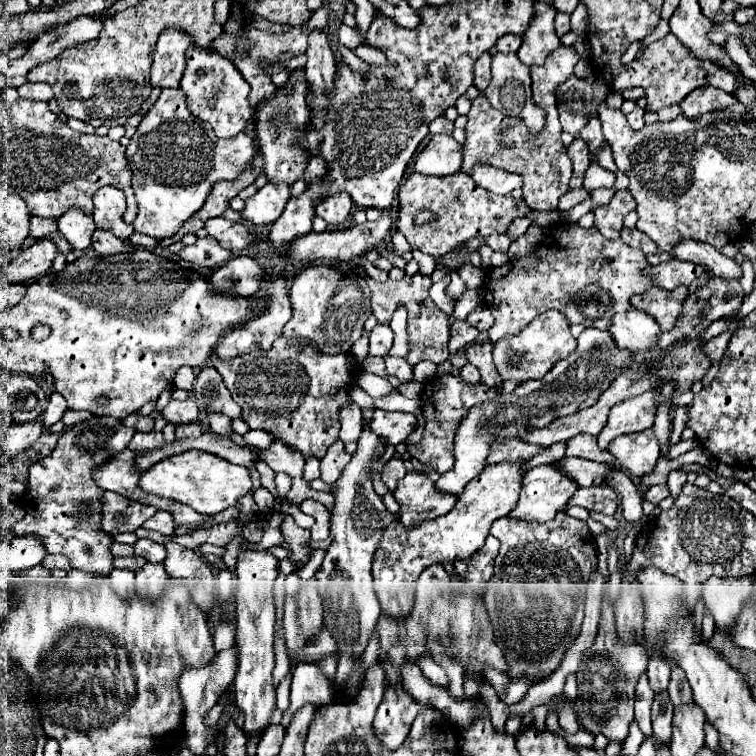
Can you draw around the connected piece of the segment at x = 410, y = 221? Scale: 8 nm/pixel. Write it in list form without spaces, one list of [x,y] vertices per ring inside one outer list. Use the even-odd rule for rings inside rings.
[[[412,173],[398,193],[400,211],[396,219],[396,229],[408,239],[408,243],[432,257],[440,257],[460,243],[492,233],[506,233],[506,227],[512,219],[524,217],[528,213],[528,205],[522,199],[514,199],[510,195],[496,195],[476,185],[470,175],[454,173],[446,177],[428,177]],[[418,211],[434,211],[436,217],[424,225],[416,225],[414,217]]]

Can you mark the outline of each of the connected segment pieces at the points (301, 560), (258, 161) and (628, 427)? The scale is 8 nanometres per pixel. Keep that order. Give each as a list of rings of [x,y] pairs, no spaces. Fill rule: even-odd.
[[[284,513],[284,521],[280,525],[282,537],[284,541],[280,543],[280,547],[288,549],[288,559],[296,563],[296,571],[300,571],[312,557],[312,547],[310,547],[310,531],[302,529],[296,525],[296,521],[292,519],[292,515]]]
[[[258,153],[256,159],[252,161],[252,169],[244,171],[238,179],[216,183],[216,187],[212,187],[212,191],[210,191],[204,207],[202,207],[200,211],[196,211],[196,215],[192,215],[192,219],[188,219],[188,221],[182,225],[181,231],[177,232],[172,238],[160,240],[159,245],[168,247],[180,241],[186,233],[196,233],[198,229],[202,229],[204,223],[206,223],[210,217],[220,217],[220,215],[228,209],[228,203],[240,193],[240,189],[252,185],[254,179],[256,179],[260,173],[262,173],[262,153]]]
[[[642,393],[638,397],[626,399],[622,403],[616,403],[610,409],[608,421],[598,435],[598,447],[606,449],[616,437],[640,433],[648,427],[652,427],[654,415],[652,415],[652,395]]]

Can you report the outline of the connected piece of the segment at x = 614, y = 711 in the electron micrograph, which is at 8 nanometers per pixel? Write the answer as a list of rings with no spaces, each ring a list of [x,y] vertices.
[[[602,599],[602,617],[598,623],[598,635],[592,647],[584,651],[578,677],[578,697],[574,711],[580,725],[592,735],[604,735],[608,741],[624,741],[628,737],[628,727],[634,721],[634,687],[638,677],[646,671],[648,651],[642,645],[624,647],[618,641],[614,627],[614,611],[610,601]]]

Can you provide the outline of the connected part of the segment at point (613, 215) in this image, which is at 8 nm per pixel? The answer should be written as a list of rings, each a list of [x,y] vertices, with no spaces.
[[[628,189],[618,190],[612,201],[604,207],[596,207],[593,227],[596,227],[606,239],[618,239],[622,231],[624,217],[636,209],[636,201]]]

